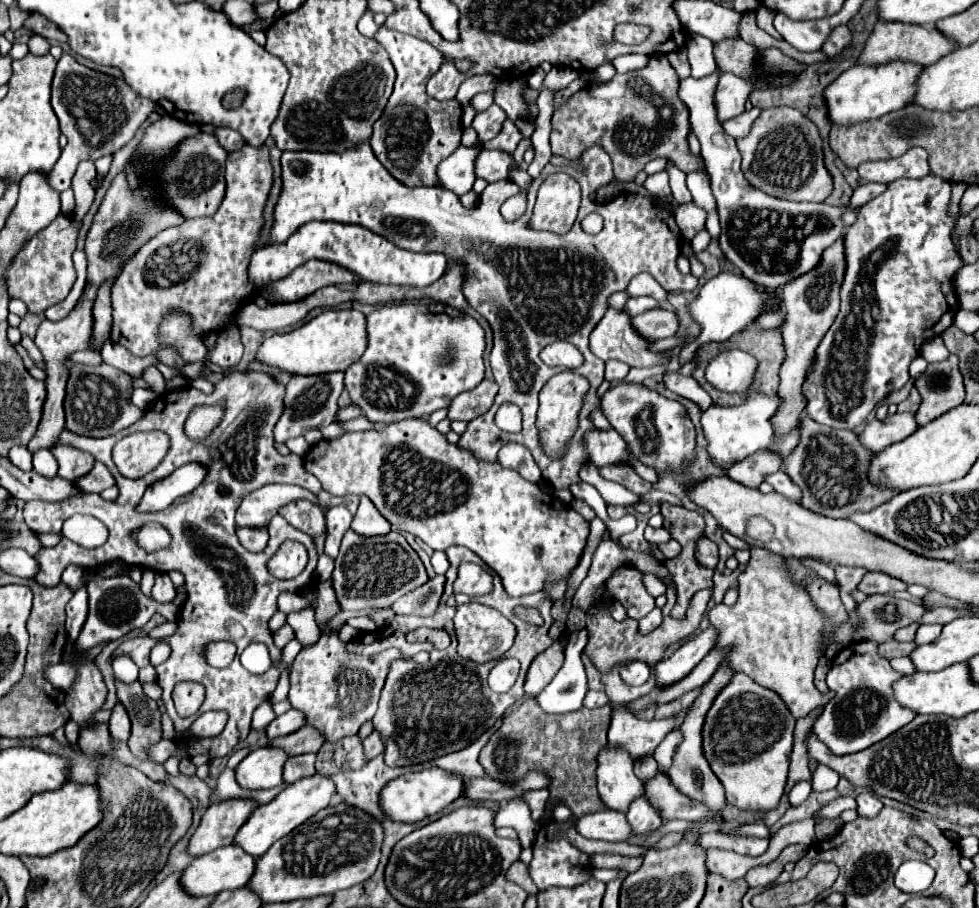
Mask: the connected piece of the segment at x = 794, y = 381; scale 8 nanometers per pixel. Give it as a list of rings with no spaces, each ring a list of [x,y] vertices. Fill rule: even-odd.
[[[841,238],[839,244],[827,248],[827,252],[823,254],[823,264],[819,264],[815,272],[807,272],[807,276],[801,276],[799,280],[785,284],[783,288],[785,320],[781,332],[785,340],[787,358],[779,372],[781,376],[779,392],[787,396],[787,408],[783,408],[779,416],[775,416],[777,432],[783,432],[783,428],[791,428],[791,424],[795,424],[795,408],[799,408],[799,400],[795,400],[795,396],[799,396],[799,388],[803,384],[803,368],[807,366],[807,360],[811,360],[811,352],[817,350],[821,338],[825,336],[825,332],[829,330],[839,312],[839,284],[843,282],[843,272],[845,264],[843,264],[843,238]]]

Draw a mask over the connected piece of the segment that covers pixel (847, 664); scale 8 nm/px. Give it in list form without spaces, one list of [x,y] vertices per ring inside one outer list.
[[[861,640],[845,646],[831,664],[827,674],[827,686],[835,692],[835,698],[815,722],[815,736],[837,756],[861,752],[883,738],[891,736],[899,728],[907,726],[917,712],[903,708],[893,696],[893,682],[903,678],[895,672],[887,658],[877,654],[877,642]]]

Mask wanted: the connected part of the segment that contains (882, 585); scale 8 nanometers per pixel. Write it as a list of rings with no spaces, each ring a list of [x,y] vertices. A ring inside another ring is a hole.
[[[867,572],[859,584],[859,590],[865,592],[867,596],[871,596],[871,594],[895,594],[895,592],[901,592],[905,588],[907,588],[907,584],[903,580],[887,576],[883,572]]]

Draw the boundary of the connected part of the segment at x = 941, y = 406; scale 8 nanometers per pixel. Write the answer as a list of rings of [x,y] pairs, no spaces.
[[[951,354],[943,362],[933,362],[915,380],[915,388],[921,396],[921,408],[917,412],[919,424],[927,424],[939,418],[943,412],[963,404],[963,376],[959,372],[959,358]]]

